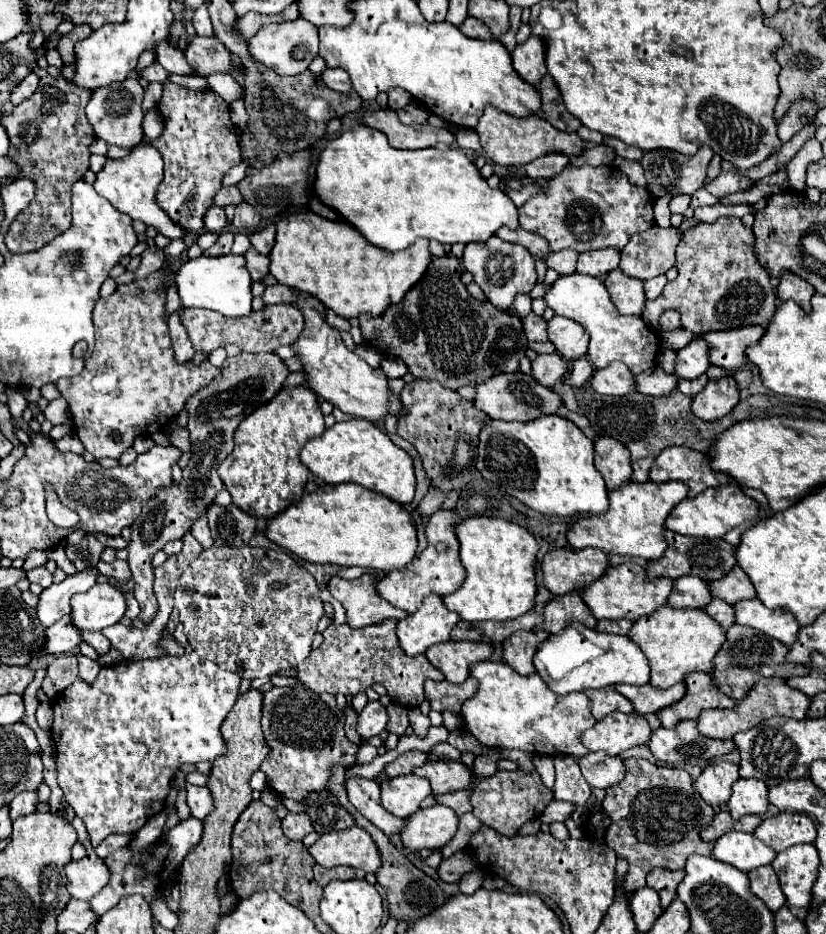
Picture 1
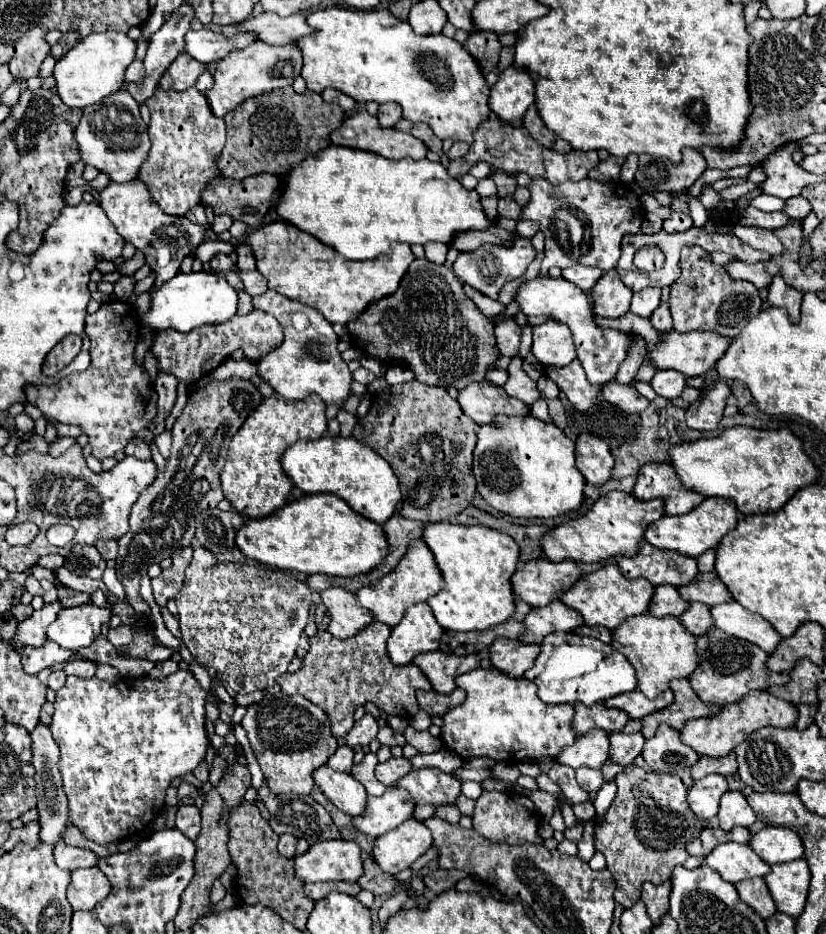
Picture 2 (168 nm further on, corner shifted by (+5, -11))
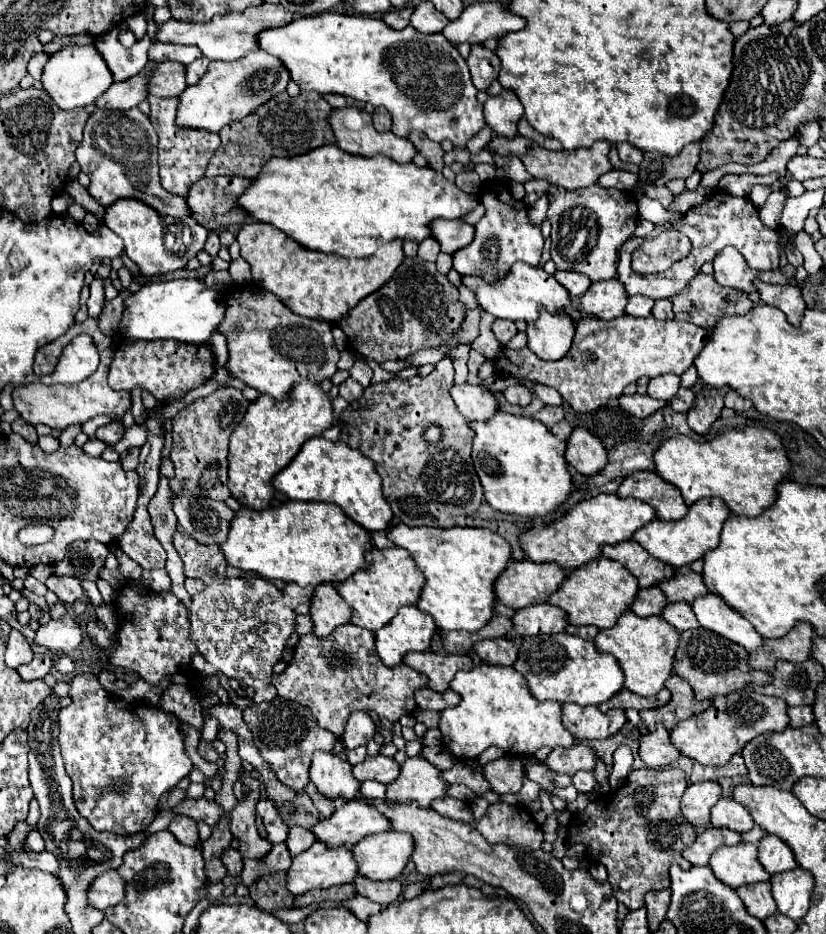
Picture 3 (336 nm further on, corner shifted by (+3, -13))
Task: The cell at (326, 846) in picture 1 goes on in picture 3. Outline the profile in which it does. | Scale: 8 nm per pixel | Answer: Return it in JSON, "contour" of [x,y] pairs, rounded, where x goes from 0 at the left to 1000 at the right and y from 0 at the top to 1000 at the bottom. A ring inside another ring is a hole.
{"contour":[[[381,901],[374,910],[355,916],[355,925],[347,931],[347,951],[355,957],[367,957],[377,951],[401,951],[410,946],[423,946],[432,938],[432,923],[423,908],[398,908],[396,904]]]}

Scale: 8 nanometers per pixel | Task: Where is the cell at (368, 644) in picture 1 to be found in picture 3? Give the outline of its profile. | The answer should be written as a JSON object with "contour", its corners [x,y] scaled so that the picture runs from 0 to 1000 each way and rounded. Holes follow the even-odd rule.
{"contour":[[[423,666],[410,670],[398,683],[386,683],[381,679],[364,681],[345,719],[331,724],[331,734],[345,749],[372,756],[389,779],[413,790],[425,762],[454,762],[471,773],[500,764],[505,758],[500,741],[515,737],[517,726],[495,713],[469,715],[456,702],[452,677]]]}

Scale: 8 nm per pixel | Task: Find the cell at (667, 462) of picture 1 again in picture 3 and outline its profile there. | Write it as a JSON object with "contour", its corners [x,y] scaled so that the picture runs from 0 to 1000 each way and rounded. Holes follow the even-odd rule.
{"contour":[[[786,503],[762,507],[749,520],[747,531],[771,533],[788,540],[798,557],[822,557],[834,546],[822,522],[815,522],[815,518],[805,516],[798,507]]]}

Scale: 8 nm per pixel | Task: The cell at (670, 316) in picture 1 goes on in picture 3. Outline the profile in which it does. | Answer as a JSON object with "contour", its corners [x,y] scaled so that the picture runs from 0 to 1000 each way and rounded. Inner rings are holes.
{"contour":[[[808,319],[793,321],[791,338],[793,338],[795,343],[815,343],[815,323],[808,321]]]}

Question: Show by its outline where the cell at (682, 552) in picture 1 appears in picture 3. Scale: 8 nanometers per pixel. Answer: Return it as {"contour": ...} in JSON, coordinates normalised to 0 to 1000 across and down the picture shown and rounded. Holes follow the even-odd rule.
{"contour":[[[759,578],[745,585],[730,585],[730,595],[752,602],[774,623],[774,630],[795,627],[803,621],[817,617],[817,608],[791,597],[776,582]]]}

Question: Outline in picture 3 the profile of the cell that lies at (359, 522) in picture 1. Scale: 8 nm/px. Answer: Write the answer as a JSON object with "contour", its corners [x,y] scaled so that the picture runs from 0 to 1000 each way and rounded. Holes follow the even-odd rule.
{"contour":[[[347,535],[335,544],[323,544],[316,548],[304,544],[292,544],[285,550],[285,557],[280,557],[280,570],[272,582],[268,582],[268,589],[280,606],[311,612],[323,621],[357,623],[362,627],[374,627],[374,625],[384,627],[389,623],[418,623],[430,612],[444,608],[442,593],[449,591],[449,587],[452,587],[449,572],[439,563],[427,559],[408,540],[362,537],[362,535]]]}

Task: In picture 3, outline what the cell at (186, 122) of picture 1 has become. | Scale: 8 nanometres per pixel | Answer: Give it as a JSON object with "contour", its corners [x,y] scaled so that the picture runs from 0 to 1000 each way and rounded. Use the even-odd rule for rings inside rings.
{"contour":[[[180,103],[183,111],[183,133],[188,135],[188,141],[192,146],[192,188],[195,188],[195,199],[214,208],[219,212],[226,212],[229,201],[248,188],[248,180],[253,176],[253,169],[258,163],[265,158],[268,148],[260,141],[253,139],[238,139],[238,137],[219,137],[212,133],[212,122],[217,113],[217,105],[190,105]]]}

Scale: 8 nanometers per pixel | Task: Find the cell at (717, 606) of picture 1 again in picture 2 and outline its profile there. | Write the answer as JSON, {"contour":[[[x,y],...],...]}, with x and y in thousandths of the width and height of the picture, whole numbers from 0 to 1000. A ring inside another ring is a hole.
{"contour":[[[837,645],[834,651],[822,660],[822,664],[841,681],[854,679],[863,670],[863,664],[858,660],[858,649],[846,647],[846,645]]]}

